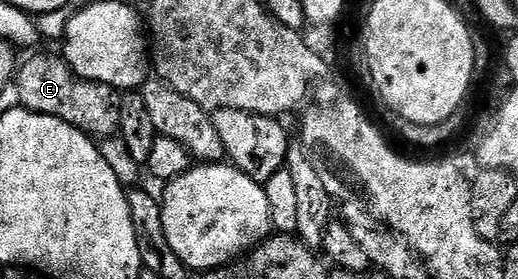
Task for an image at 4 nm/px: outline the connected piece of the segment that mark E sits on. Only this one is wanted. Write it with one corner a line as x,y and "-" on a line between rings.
61,55
34,56
21,61
16,83
21,107
29,112
63,120
91,138
113,137
120,126
120,92
98,81
85,80
70,68

